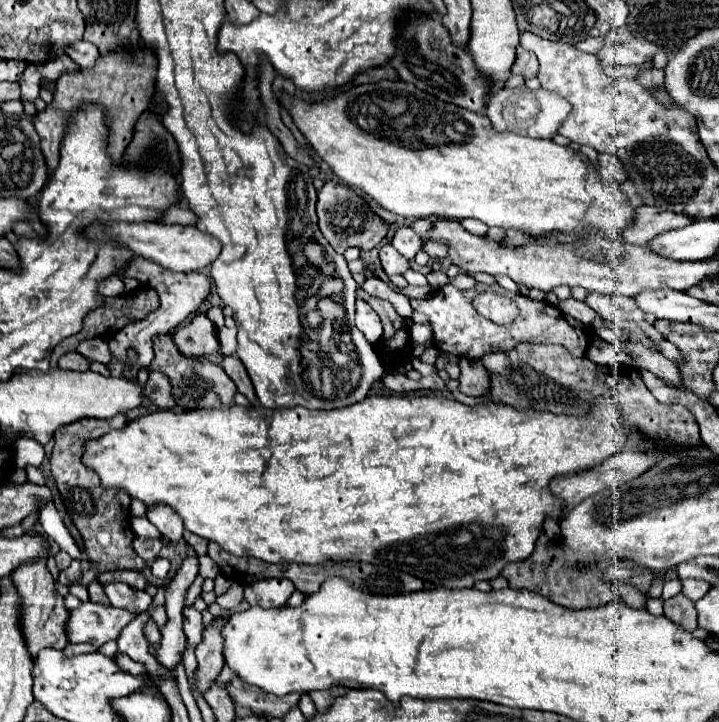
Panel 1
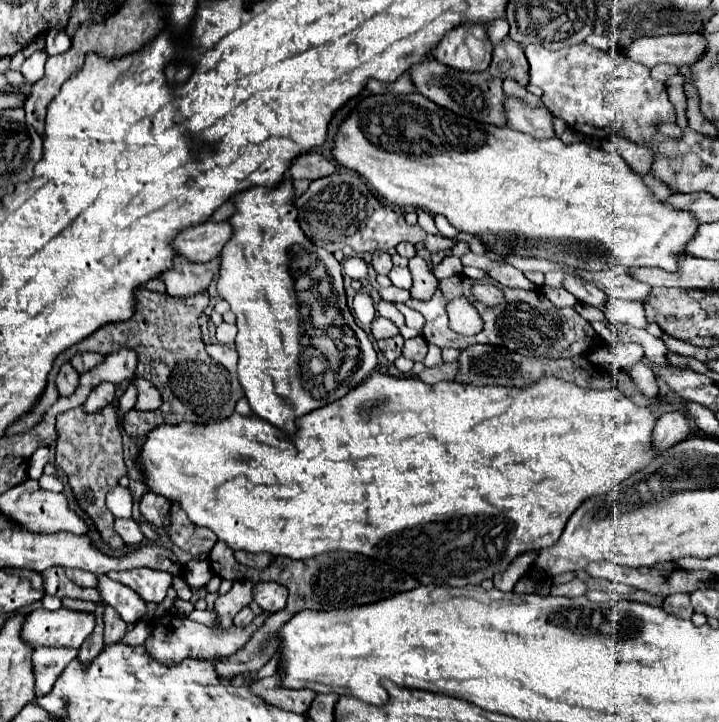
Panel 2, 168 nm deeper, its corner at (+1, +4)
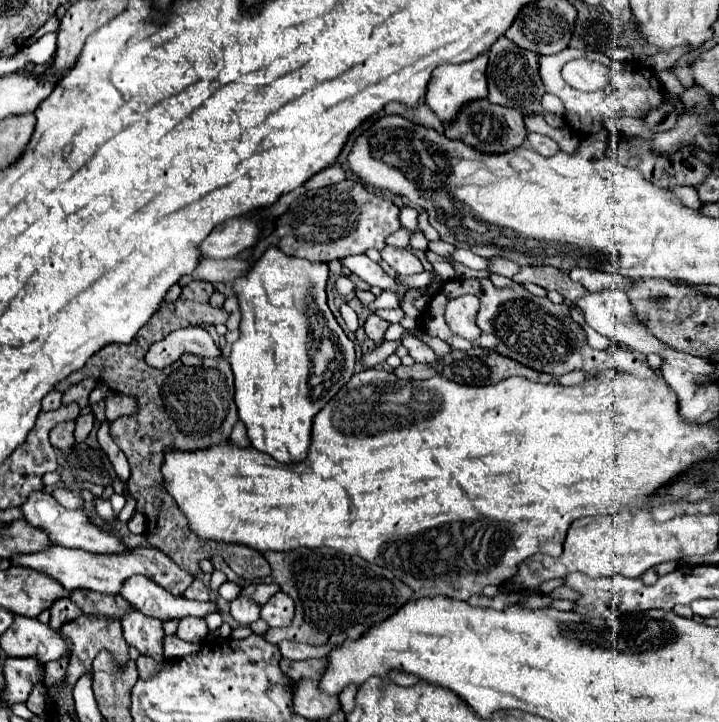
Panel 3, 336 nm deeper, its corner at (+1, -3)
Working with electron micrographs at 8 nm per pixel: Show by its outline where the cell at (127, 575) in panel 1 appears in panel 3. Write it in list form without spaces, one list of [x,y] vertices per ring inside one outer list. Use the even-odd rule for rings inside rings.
[[[146,576],[128,578],[122,584],[120,596],[126,598],[142,614],[158,620],[184,618],[184,616],[204,618],[206,614],[218,610],[216,604],[212,602],[192,602],[186,600],[184,596],[174,596]]]

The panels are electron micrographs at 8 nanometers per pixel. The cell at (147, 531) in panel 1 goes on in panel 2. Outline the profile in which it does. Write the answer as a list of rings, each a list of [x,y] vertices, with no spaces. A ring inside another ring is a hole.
[[[114,487],[108,495],[106,495],[106,507],[112,511],[114,517],[124,517],[130,519],[132,517],[132,495],[128,489],[124,487]]]

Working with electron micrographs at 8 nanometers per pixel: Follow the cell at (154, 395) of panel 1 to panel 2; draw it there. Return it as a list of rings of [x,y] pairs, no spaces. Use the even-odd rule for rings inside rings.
[[[134,377],[132,385],[138,389],[138,397],[136,397],[136,405],[134,405],[136,411],[154,411],[156,407],[160,407],[160,403],[162,403],[160,393],[152,383],[148,383],[142,377]]]

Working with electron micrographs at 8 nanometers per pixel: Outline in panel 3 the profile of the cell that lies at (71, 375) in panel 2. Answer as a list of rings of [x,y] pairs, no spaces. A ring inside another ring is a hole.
[[[52,390],[42,402],[42,410],[56,410],[60,406],[62,406],[62,392],[56,392],[56,390]]]

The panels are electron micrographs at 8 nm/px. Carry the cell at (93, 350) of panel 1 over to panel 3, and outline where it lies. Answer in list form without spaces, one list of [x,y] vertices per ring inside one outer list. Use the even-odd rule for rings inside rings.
[[[84,378],[82,382],[78,384],[72,384],[66,392],[64,392],[64,404],[70,404],[70,402],[78,402],[80,408],[84,408],[88,404],[88,394],[92,392],[92,388],[96,386],[96,378]]]

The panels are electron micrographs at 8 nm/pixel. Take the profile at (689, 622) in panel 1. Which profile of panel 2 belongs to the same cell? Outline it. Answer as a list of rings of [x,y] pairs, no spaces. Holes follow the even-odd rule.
[[[686,593],[670,595],[670,597],[664,601],[662,609],[664,609],[666,613],[670,613],[670,615],[680,617],[680,619],[690,619],[692,613],[694,613],[694,609],[692,609],[692,605],[690,605],[690,595],[686,595]]]

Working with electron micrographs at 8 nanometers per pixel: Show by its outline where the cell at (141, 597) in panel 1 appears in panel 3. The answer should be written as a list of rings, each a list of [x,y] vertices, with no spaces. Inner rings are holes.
[[[128,610],[122,616],[122,630],[128,644],[136,646],[140,654],[150,654],[152,658],[164,658],[162,654],[162,622],[150,616],[144,616],[138,610]]]

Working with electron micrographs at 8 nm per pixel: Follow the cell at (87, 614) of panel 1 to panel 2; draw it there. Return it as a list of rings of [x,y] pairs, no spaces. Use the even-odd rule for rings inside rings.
[[[34,609],[28,613],[22,621],[20,639],[28,643],[28,647],[72,647],[80,649],[82,641],[92,633],[94,629],[94,615],[70,611],[70,609],[58,609],[58,611],[46,611],[46,609]]]

